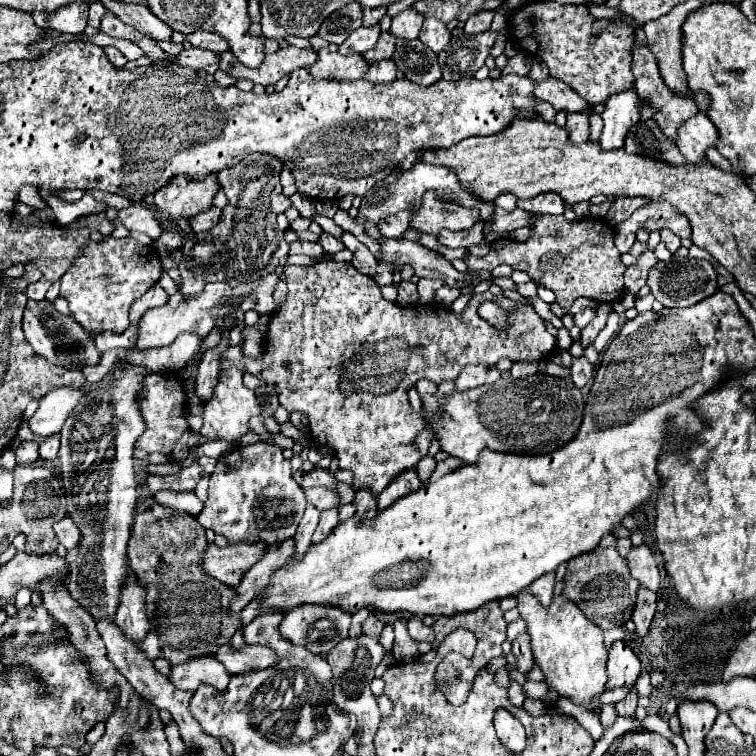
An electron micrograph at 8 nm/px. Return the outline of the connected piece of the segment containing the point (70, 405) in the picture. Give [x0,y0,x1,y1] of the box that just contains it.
[28,386,94,436]

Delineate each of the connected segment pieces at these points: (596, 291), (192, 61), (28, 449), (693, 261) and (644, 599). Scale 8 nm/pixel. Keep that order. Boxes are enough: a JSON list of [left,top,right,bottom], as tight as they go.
[[466,216,626,308],[173,48,218,72],[16,442,38,464],[646,256,718,308],[632,586,658,636]]

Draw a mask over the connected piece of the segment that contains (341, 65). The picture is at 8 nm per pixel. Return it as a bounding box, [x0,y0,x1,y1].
[308,48,368,82]

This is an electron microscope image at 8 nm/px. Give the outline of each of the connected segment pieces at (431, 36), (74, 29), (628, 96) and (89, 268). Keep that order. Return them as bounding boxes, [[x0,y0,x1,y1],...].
[[420,18,450,54],[32,2,88,34],[600,90,644,150],[60,236,162,332]]

